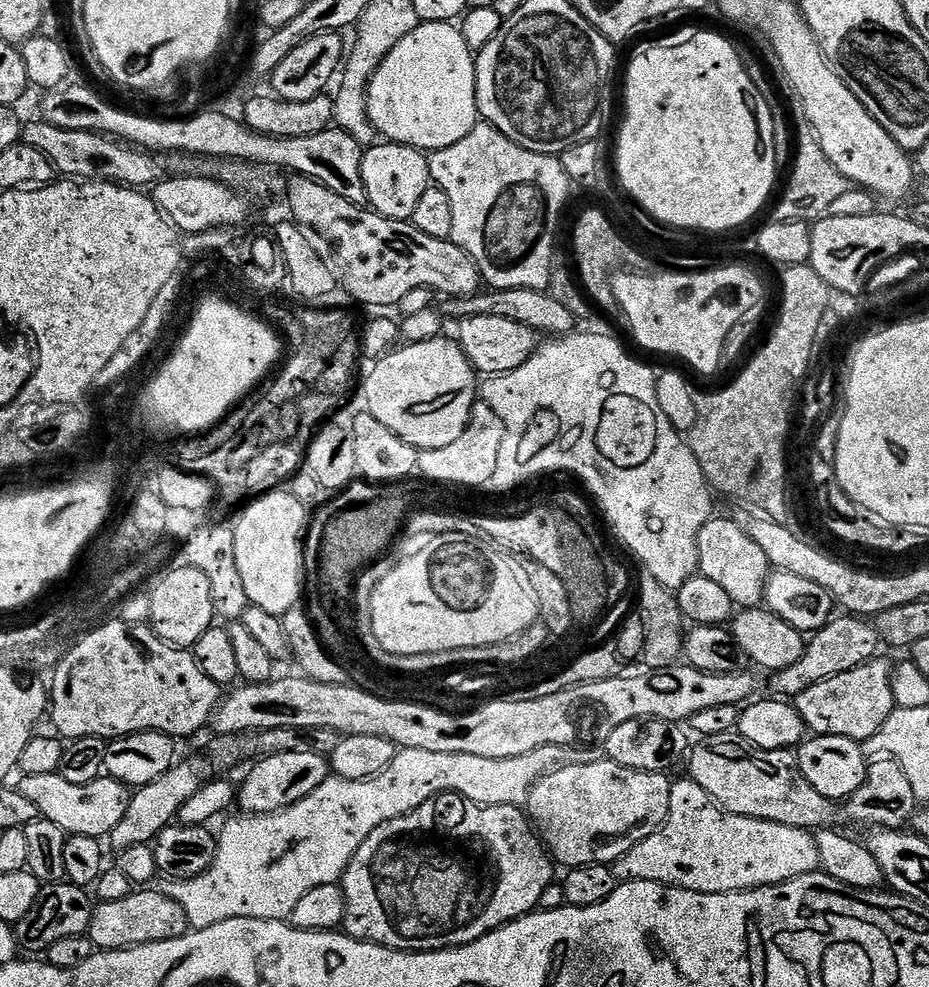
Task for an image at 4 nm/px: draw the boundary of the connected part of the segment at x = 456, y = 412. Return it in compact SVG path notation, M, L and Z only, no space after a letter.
M441 338L430 342L404 344L371 365L372 373L364 380L366 410L382 426L390 426L398 438L418 450L438 450L438 446L450 446L466 430L472 413L472 405L478 400L478 373L466 358L455 339Z

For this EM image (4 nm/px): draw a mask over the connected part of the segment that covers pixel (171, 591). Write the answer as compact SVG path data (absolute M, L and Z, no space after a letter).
M187 566L172 568L153 588L150 588L150 614L147 623L156 637L173 644L176 648L190 650L206 634L206 630L214 627L217 619L214 610L214 598L210 598L210 582L202 575L202 570L194 570Z

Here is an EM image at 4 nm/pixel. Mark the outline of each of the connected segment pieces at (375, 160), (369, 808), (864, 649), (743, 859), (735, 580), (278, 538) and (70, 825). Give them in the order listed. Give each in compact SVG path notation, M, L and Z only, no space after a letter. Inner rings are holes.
M376 142L362 158L362 182L366 186L367 203L373 212L391 220L411 221L422 194L430 187L428 156L408 144Z
M538 746L538 750L530 750L530 754L518 754L518 758L478 758L478 754L433 754L430 750L410 750L408 747L401 748L397 751L394 762L390 762L390 766L386 766L386 770L382 770L377 776L371 776L365 780L347 780L346 778L332 774L329 775L326 782L322 782L322 786L318 786L318 790L314 790L310 794L306 794L306 798L294 802L294 806L286 806L282 810L267 812L266 814L258 814L257 812L239 814L240 816L234 817L221 832L218 832L214 862L210 862L208 869L189 880L168 880L163 885L162 891L170 898L174 898L174 902L178 902L178 906L182 906L182 910L186 910L188 926L192 930L206 930L218 922L226 922L234 918L287 921L294 914L294 906L298 906L299 900L305 894L310 894L310 890L314 890L314 886L326 886L327 884L343 881L344 872L350 866L354 854L358 852L358 846L362 846L362 842L366 842L366 838L370 838L370 834L374 834L374 830L378 830L378 826L382 826L382 822L390 822L394 818L402 818L406 814L418 810L418 806L422 806L427 800L433 800L435 796L440 795L442 792L456 792L458 795L464 796L476 804L524 808L530 798L532 788L547 772L551 772L553 768L578 766L589 760L605 759L605 756L606 753L603 747L600 746Z
M836 614L826 626L822 626L805 643L804 653L794 666L786 666L786 670L771 673L768 688L773 697L795 698L801 696L810 686L818 686L818 682L826 682L826 678L834 678L838 674L846 674L846 670L854 670L866 662L877 659L876 652L882 648L880 631L875 623L865 617L851 614Z
M683 778L672 788L668 796L668 817L657 827L650 838L640 840L638 846L631 848L622 858L611 865L617 881L653 880L659 884L669 884L682 890L722 894L723 892L745 892L751 888L766 888L781 884L799 876L817 871L820 855L815 835L807 828L782 826L769 820L759 820L749 816L739 816L725 812L698 782Z
M719 518L708 520L698 534L698 562L699 575L722 586L722 590L730 594L737 609L761 607L770 565L762 546L758 546L758 542L754 542L754 538L748 536L743 523L735 524L732 520Z
M273 490L255 497L231 525L238 574L246 585L246 598L254 608L283 618L290 606L300 604L304 592L304 552L309 509L288 490Z
M59 772L54 774L21 775L18 787L22 794L34 806L38 806L43 819L54 822L68 836L111 837L114 826L122 822L122 814L126 814L126 806L130 806L132 792L125 785L111 778L101 778L94 782L75 784L66 782Z

